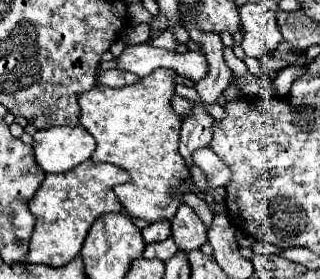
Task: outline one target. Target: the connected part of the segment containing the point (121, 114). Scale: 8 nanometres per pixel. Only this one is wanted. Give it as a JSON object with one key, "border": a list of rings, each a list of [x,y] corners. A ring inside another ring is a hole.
{"border":[[[157,69],[137,85],[121,89],[95,85],[77,99],[81,107],[81,125],[97,141],[91,161],[113,163],[131,173],[131,181],[117,185],[115,195],[131,217],[149,223],[173,219],[183,203],[183,195],[193,191],[189,169],[179,153],[181,115],[177,115],[171,105],[177,87],[175,77],[177,73],[173,69]]]}

